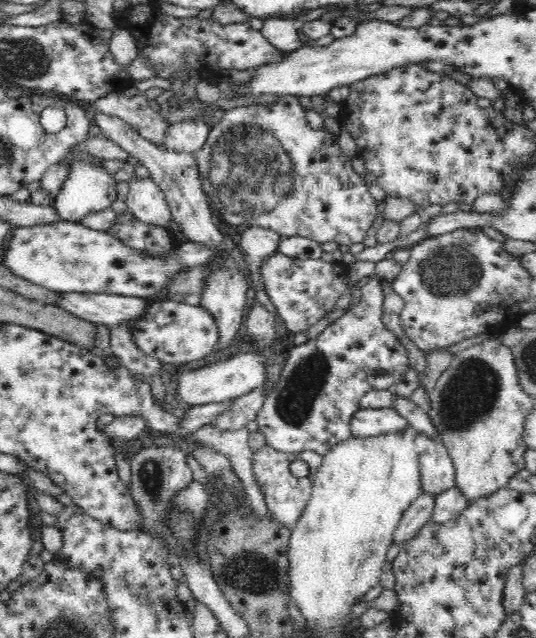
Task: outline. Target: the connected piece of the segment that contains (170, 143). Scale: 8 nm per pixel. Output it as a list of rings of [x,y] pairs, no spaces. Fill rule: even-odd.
[[[180,121],[180,123],[170,123],[164,146],[172,152],[186,152],[196,154],[206,144],[211,127],[203,121]]]

